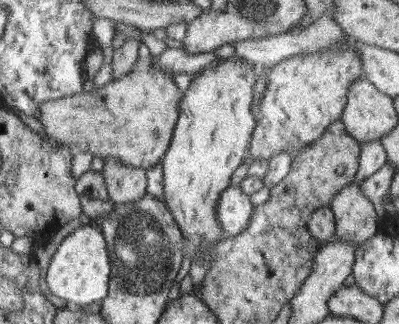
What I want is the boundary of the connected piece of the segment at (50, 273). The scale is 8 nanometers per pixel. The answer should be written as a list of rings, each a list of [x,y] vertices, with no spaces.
[[[91,222],[69,233],[57,247],[47,268],[45,280],[55,299],[74,308],[103,301],[109,295],[113,273],[109,247],[104,232],[97,231]]]

